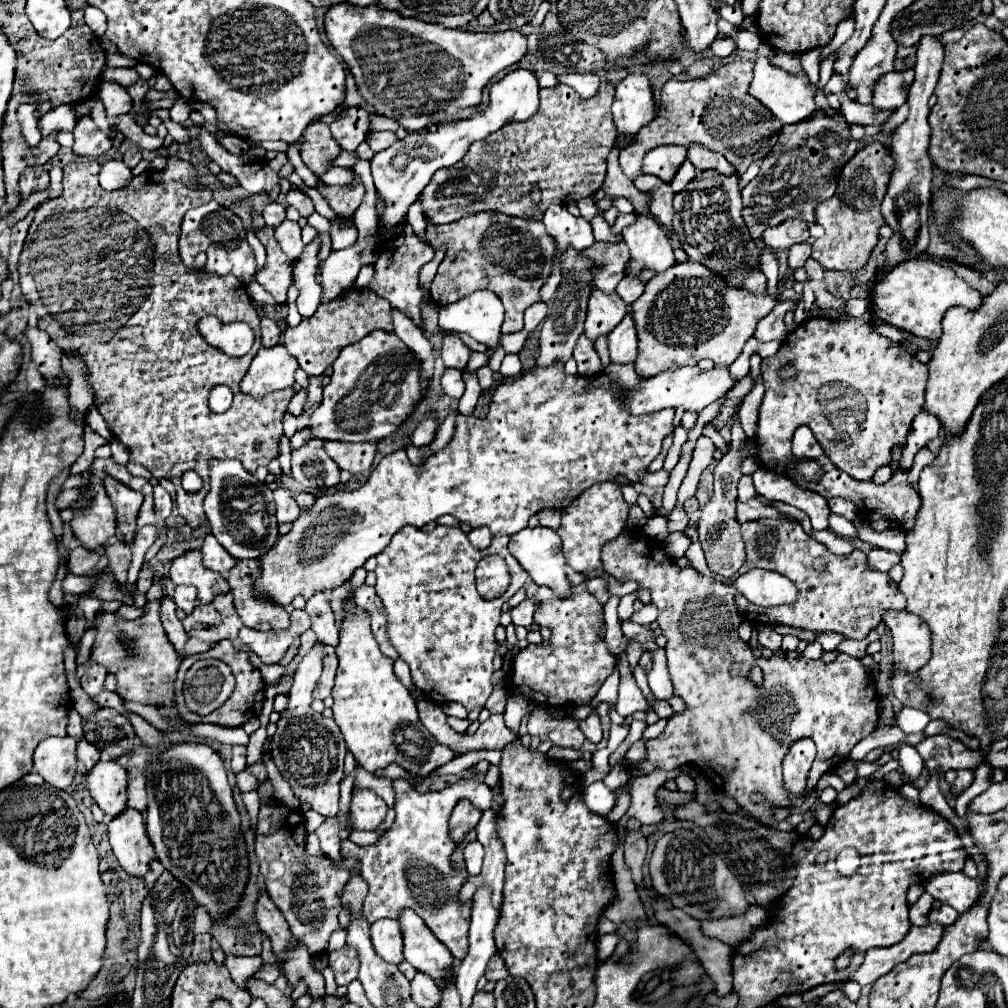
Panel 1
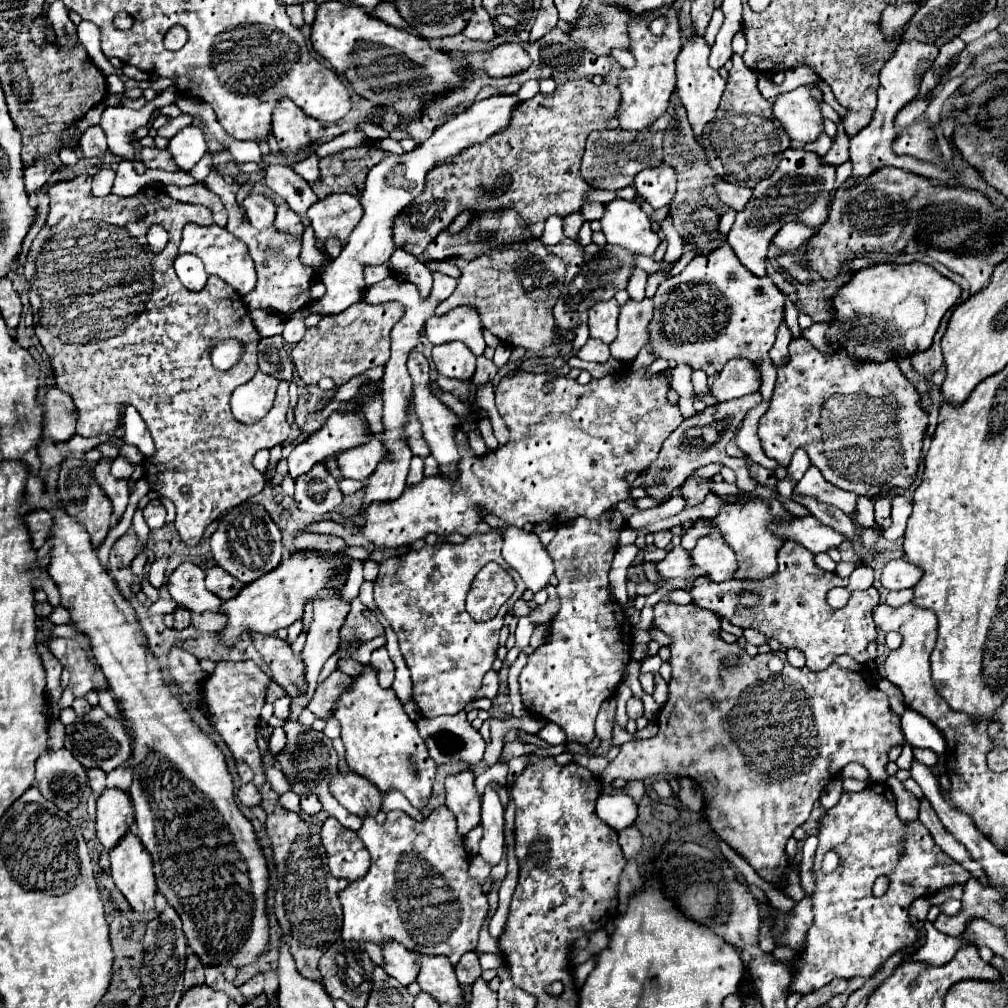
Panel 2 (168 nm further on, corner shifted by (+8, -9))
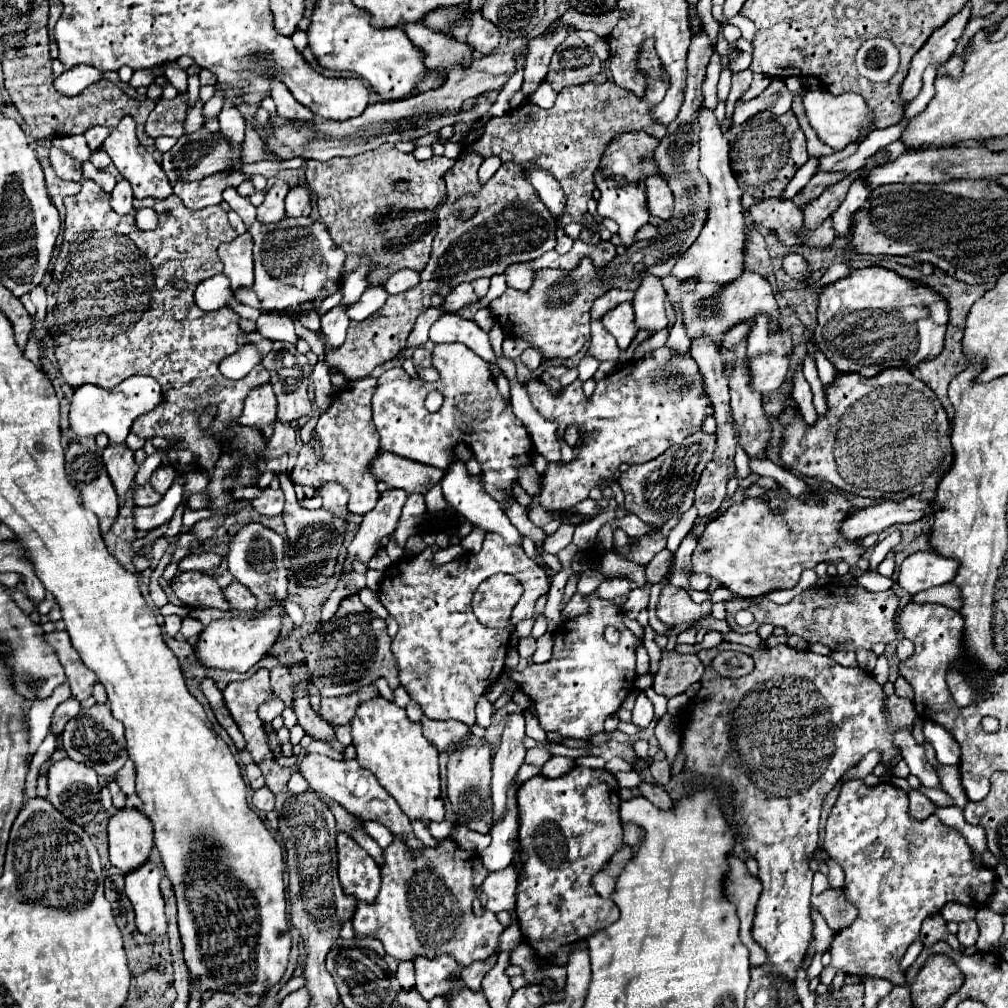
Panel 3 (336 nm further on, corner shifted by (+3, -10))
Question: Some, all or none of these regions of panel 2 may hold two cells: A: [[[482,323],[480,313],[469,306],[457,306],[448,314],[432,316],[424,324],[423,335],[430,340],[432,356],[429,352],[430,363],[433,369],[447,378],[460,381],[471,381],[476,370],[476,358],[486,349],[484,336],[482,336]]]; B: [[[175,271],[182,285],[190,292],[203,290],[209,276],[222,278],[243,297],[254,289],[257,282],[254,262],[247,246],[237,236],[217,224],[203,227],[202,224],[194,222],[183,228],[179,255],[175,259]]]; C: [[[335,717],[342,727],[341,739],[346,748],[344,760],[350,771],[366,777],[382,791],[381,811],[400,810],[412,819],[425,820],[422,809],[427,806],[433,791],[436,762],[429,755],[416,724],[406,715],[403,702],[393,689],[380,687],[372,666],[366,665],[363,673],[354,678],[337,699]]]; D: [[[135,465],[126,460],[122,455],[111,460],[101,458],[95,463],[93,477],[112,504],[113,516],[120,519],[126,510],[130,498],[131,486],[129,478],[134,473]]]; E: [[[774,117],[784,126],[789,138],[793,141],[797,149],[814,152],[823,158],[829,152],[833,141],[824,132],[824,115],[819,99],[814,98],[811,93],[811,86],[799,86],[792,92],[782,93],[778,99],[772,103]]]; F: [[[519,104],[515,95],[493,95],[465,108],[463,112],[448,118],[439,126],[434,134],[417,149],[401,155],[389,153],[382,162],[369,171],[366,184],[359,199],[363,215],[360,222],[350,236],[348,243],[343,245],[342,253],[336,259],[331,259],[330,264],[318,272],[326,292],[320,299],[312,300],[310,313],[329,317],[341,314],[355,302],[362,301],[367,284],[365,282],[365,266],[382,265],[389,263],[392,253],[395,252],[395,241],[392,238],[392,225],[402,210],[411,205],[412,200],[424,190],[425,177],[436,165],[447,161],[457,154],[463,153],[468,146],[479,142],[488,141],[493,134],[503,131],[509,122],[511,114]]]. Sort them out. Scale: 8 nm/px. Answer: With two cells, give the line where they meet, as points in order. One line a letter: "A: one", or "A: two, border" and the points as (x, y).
A: two, border (430, 346), (458, 340), (477, 356)
B: two, border (179, 254), (186, 251), (193, 253), (210, 275)
C: two, border (383, 793), (391, 788), (396, 789), (421, 811)
D: two, border (113, 460), (110, 464), (110, 472), (115, 477), (126, 477), (128, 479)
E: two, border (823, 133), (813, 141), (796, 143)
F: one

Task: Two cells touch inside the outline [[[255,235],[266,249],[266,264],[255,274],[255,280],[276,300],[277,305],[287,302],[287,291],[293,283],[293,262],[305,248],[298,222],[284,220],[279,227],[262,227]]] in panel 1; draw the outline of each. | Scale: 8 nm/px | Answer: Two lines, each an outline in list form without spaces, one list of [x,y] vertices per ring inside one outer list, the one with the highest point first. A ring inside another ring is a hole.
[[[288,219],[284,220],[279,227],[275,227],[274,237],[276,242],[280,244],[282,252],[293,259],[300,256],[305,248],[298,222],[294,223]]]
[[[262,227],[255,235],[266,249],[266,264],[255,274],[255,280],[276,300],[277,305],[287,302],[287,291],[293,283],[293,262],[286,256],[274,237],[275,228]]]

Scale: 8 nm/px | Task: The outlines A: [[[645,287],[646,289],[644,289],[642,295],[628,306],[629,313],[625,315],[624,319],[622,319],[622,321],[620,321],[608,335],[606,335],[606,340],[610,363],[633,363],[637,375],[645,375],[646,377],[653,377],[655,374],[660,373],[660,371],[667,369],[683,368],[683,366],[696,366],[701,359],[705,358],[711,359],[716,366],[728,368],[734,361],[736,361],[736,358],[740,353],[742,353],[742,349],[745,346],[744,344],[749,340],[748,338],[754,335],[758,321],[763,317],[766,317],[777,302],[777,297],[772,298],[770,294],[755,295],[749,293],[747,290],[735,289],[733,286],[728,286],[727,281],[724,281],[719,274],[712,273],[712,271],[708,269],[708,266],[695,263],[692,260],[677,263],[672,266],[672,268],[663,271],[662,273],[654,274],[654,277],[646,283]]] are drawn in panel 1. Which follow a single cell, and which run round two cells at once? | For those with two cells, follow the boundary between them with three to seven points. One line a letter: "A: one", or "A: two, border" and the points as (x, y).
A: two, border (629, 312), (637, 338), (637, 355), (633, 362)

